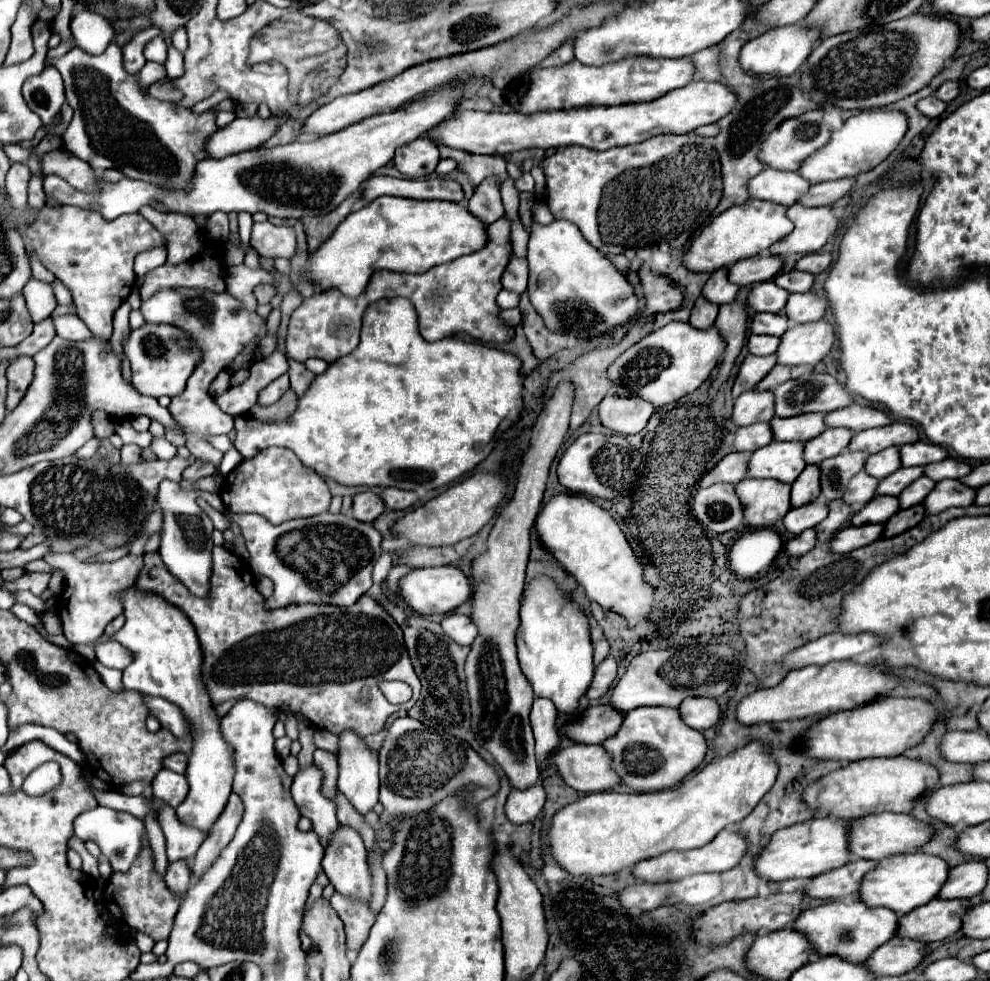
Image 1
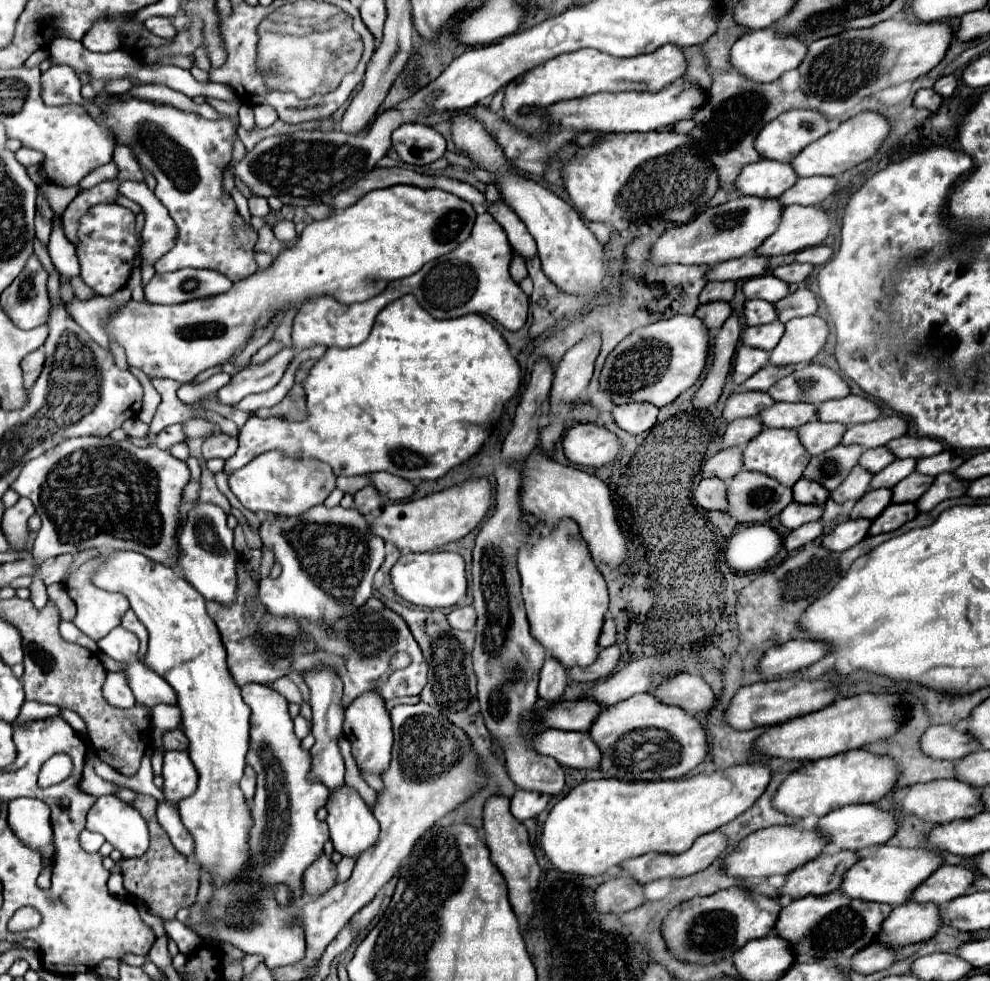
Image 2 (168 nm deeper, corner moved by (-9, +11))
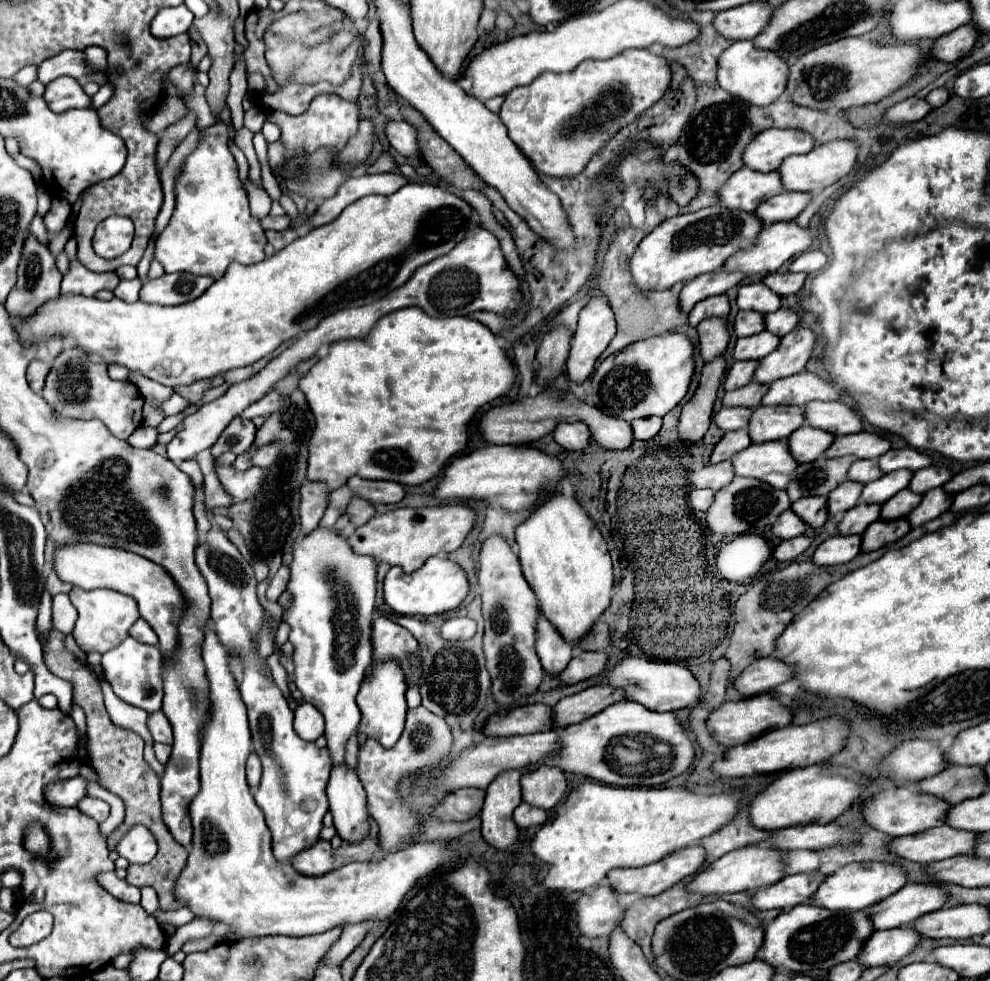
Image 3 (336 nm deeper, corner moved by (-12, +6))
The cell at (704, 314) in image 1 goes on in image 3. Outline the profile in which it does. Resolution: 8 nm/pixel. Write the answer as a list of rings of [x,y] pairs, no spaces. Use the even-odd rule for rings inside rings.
[[[708,318],[706,322],[698,324],[698,342],[700,342],[700,356],[706,362],[712,362],[718,358],[726,346],[728,346],[728,330],[726,330],[726,320],[718,318]]]

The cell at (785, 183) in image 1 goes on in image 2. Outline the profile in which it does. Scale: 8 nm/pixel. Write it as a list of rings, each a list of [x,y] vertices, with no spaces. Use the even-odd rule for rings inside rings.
[[[761,159],[757,163],[745,165],[737,189],[745,195],[755,197],[779,197],[779,193],[785,193],[791,185],[797,181],[797,173],[791,167],[791,163],[775,161],[775,159]]]

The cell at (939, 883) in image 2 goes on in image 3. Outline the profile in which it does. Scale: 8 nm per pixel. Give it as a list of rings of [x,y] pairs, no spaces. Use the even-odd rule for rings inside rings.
[[[906,884],[896,894],[870,906],[868,916],[874,930],[902,928],[916,922],[922,914],[942,908],[946,896],[948,894],[936,884]]]

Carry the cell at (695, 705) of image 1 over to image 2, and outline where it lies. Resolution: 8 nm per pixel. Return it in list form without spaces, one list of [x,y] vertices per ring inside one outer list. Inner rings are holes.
[[[683,673],[655,687],[651,695],[657,695],[663,703],[677,705],[693,715],[713,709],[717,701],[711,687],[699,675],[683,675]]]

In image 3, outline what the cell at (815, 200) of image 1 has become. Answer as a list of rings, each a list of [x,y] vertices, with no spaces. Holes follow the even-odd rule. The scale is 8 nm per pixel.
[[[782,192],[782,194],[772,196],[766,202],[762,202],[754,210],[754,214],[764,226],[770,226],[774,222],[788,222],[788,220],[794,220],[802,212],[802,208],[810,202],[810,198],[812,198],[812,194]]]

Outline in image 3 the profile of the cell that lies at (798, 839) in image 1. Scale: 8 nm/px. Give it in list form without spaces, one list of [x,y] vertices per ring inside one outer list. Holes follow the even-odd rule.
[[[746,846],[734,850],[710,866],[702,868],[688,884],[686,890],[698,896],[714,896],[714,894],[732,894],[732,892],[746,892],[756,890],[762,886],[770,886],[782,878],[782,852],[780,850],[766,850],[766,846]]]

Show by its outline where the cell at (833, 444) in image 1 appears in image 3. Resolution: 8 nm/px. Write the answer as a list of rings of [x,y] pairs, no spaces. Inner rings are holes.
[[[804,424],[794,434],[790,434],[788,450],[796,458],[796,462],[804,464],[820,458],[832,442],[834,442],[834,436],[830,432],[810,428],[808,424]]]

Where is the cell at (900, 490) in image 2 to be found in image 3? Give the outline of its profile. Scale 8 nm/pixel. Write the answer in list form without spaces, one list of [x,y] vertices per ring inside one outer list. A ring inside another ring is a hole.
[[[908,488],[900,490],[894,498],[890,498],[888,502],[882,504],[882,512],[880,512],[880,520],[898,520],[898,518],[906,518],[910,514],[910,510],[914,510],[920,502],[920,494],[910,492]]]

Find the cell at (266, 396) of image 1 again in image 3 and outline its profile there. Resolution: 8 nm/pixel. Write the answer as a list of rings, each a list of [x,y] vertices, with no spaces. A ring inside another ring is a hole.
[[[268,392],[264,398],[260,398],[258,402],[254,402],[248,410],[244,410],[240,416],[248,416],[248,418],[256,418],[256,416],[268,416],[268,414],[272,414],[276,408],[278,408],[278,404],[280,404],[280,394],[278,392]]]

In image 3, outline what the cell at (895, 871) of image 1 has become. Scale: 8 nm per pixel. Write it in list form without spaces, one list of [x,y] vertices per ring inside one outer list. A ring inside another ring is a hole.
[[[856,862],[846,864],[826,876],[826,880],[818,886],[818,890],[812,894],[810,902],[814,906],[824,906],[828,910],[864,910],[870,908],[874,902],[880,902],[882,898],[888,898],[890,894],[898,892],[906,884],[906,874],[900,868],[900,864],[888,864],[888,862]]]

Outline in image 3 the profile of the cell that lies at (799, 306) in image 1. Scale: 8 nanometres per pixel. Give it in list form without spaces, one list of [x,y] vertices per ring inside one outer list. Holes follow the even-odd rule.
[[[780,308],[772,314],[766,314],[764,316],[764,322],[766,322],[766,330],[776,334],[778,338],[782,338],[784,334],[792,332],[798,324],[798,316],[794,314],[794,310],[786,310],[786,308]]]

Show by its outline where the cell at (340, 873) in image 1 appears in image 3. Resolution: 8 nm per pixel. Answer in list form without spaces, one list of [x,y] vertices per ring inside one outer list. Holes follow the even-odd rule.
[[[346,764],[332,766],[330,782],[326,786],[330,812],[334,816],[334,828],[342,840],[360,842],[368,830],[366,792],[358,778],[358,772]]]

